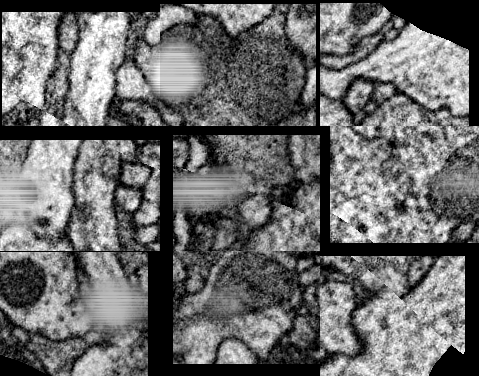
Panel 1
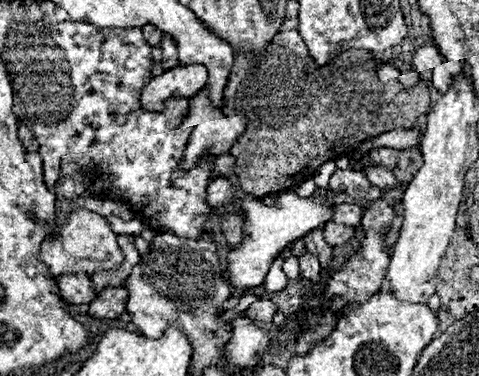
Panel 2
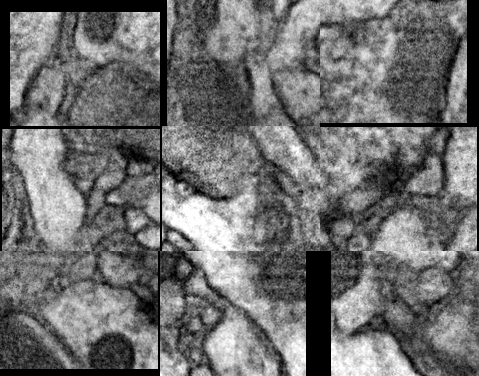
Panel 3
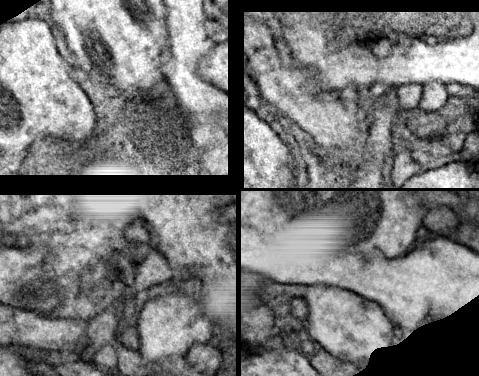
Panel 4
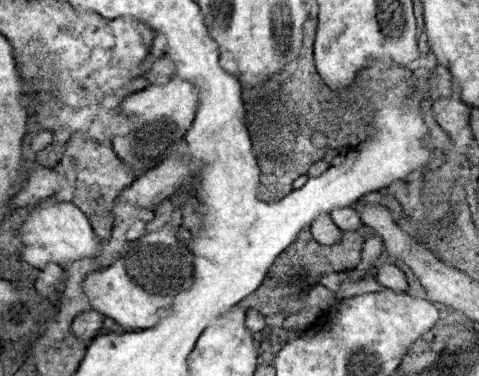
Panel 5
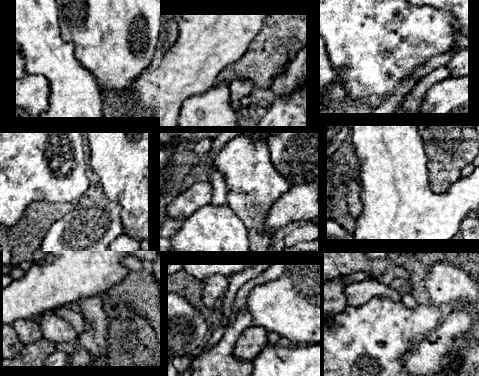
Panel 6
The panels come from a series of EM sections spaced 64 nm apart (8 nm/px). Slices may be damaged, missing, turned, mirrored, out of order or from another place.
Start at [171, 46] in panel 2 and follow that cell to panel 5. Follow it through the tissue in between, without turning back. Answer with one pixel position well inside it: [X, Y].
[164, 69]

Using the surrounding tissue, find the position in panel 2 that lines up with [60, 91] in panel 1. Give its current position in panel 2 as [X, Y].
[469, 176]

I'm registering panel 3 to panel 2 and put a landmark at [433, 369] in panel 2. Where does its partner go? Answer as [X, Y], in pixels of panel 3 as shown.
[52, 363]

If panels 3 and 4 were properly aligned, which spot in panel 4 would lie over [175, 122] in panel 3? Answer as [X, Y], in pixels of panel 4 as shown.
[131, 158]

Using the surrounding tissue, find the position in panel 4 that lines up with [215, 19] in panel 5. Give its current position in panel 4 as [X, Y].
[154, 20]

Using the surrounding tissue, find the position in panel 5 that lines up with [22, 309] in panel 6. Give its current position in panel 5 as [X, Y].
[339, 194]

